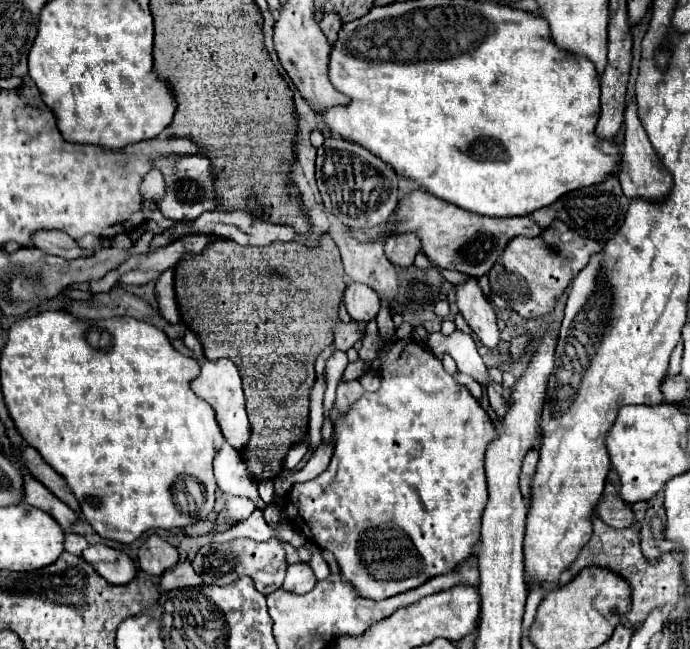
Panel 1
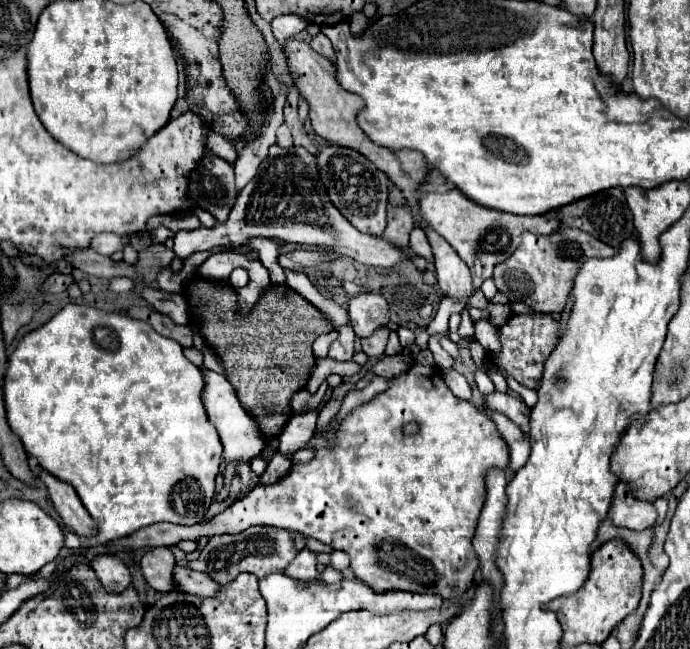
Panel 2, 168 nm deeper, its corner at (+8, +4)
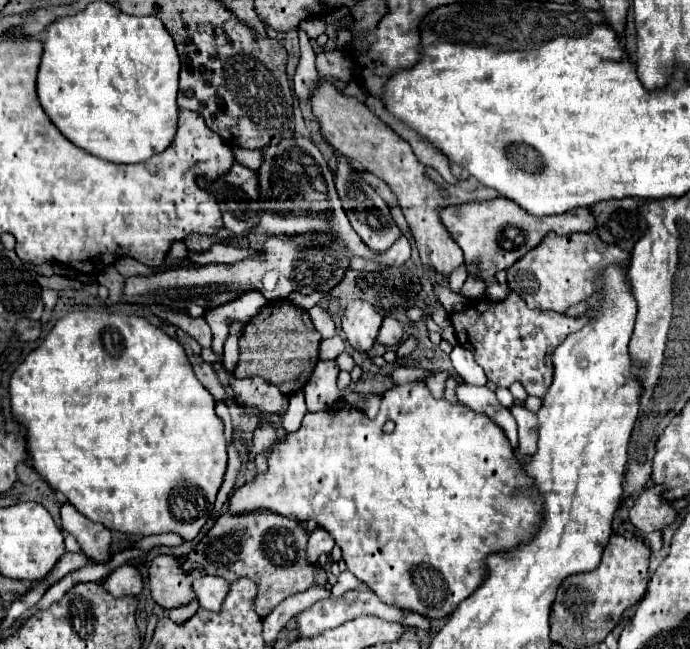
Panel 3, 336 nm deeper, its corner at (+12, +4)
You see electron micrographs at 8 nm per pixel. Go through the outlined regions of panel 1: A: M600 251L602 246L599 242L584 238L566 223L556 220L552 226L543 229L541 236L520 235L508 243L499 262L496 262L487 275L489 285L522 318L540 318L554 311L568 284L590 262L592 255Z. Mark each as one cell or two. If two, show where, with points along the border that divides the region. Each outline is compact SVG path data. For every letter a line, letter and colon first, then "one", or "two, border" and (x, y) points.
A: one

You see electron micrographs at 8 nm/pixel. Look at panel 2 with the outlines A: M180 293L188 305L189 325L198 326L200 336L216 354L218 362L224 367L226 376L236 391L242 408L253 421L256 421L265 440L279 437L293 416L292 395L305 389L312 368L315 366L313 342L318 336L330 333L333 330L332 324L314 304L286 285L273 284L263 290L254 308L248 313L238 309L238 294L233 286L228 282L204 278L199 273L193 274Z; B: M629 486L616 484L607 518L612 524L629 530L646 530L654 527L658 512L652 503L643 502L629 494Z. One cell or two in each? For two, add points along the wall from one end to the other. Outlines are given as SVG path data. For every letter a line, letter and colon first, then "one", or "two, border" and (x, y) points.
A: one
B: one

